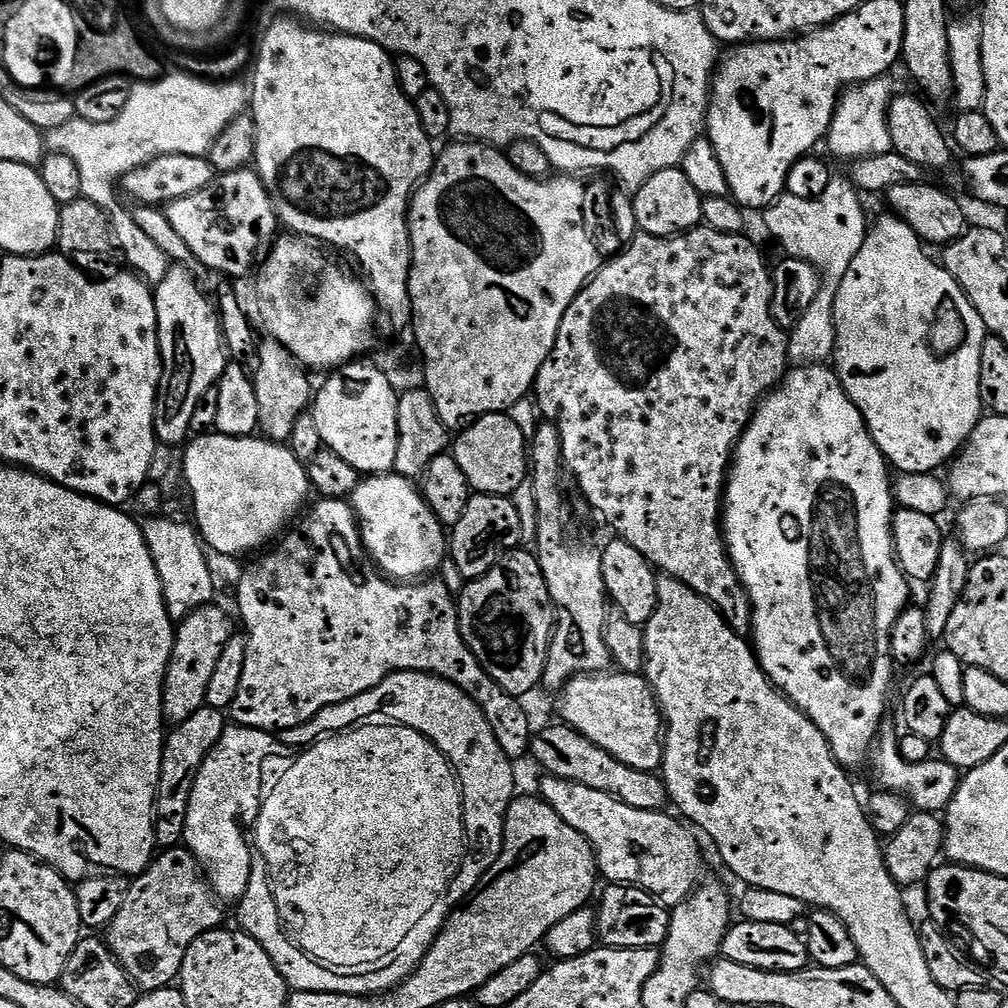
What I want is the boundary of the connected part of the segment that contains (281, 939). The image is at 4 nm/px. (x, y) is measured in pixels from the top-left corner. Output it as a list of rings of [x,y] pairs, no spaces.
[[[394,672],[381,684],[374,686],[366,694],[353,700],[338,702],[334,706],[326,706],[314,718],[302,722],[302,726],[294,726],[279,733],[278,739],[285,749],[303,750],[317,740],[334,732],[341,732],[344,724],[352,724],[352,720],[360,720],[360,716],[368,716],[368,712],[376,712],[376,708],[384,708],[388,716],[396,716],[396,720],[408,720],[408,724],[416,724],[416,728],[424,728],[452,760],[456,760],[456,768],[460,768],[460,776],[464,776],[464,792],[468,792],[468,836],[472,836],[472,856],[468,856],[468,864],[464,864],[464,872],[460,872],[460,880],[452,884],[452,896],[448,900],[440,900],[432,912],[428,912],[428,920],[420,920],[416,928],[412,928],[412,936],[400,944],[400,952],[388,960],[388,972],[380,968],[380,972],[372,972],[368,980],[356,980],[356,976],[332,976],[332,972],[324,972],[284,933],[284,927],[278,914],[278,902],[274,902],[272,879],[268,877],[266,858],[257,851],[252,853],[252,869],[250,882],[246,882],[246,894],[235,905],[236,920],[239,931],[245,932],[266,954],[270,954],[270,962],[284,976],[289,989],[298,992],[337,992],[351,996],[375,996],[391,992],[399,984],[411,976],[413,970],[422,962],[422,958],[430,950],[434,938],[442,930],[452,909],[457,907],[469,894],[476,891],[476,885],[484,871],[498,859],[504,845],[504,815],[517,795],[516,776],[512,773],[513,761],[498,746],[498,738],[494,738],[494,730],[490,730],[490,722],[486,722],[486,714],[456,684],[431,676],[429,672]]]

